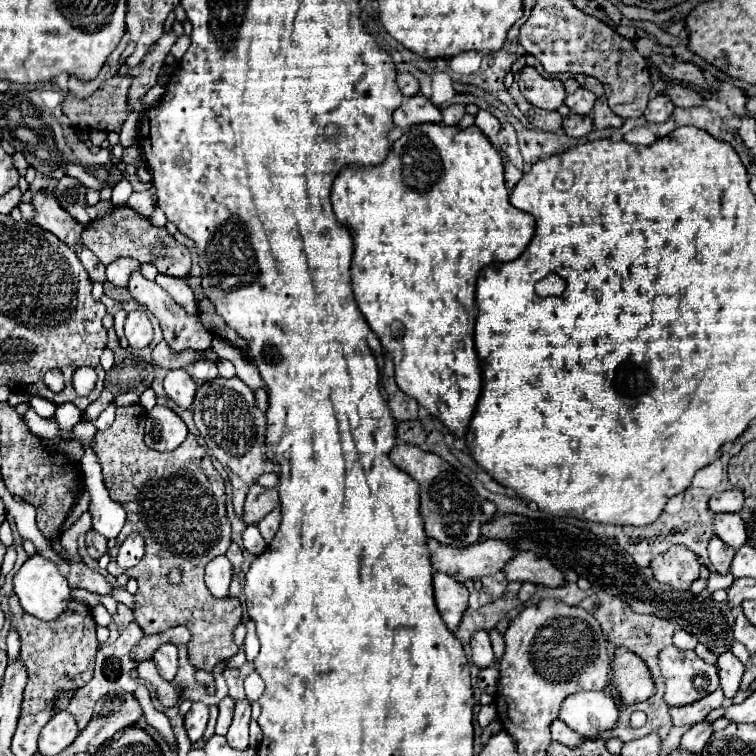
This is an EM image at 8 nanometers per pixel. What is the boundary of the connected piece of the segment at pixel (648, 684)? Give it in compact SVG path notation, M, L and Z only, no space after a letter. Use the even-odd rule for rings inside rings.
M618 648L614 652L612 674L606 690L612 688L618 690L618 698L624 706L644 702L652 696L652 692L656 692L646 664L634 656L634 652L626 652L626 648Z

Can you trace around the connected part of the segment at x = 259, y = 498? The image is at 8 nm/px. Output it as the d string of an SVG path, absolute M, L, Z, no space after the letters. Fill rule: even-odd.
M254 484L250 488L250 492L248 492L248 504L246 504L246 512L244 512L244 522L246 524L260 522L278 504L280 504L280 498L278 498L278 492L274 488Z

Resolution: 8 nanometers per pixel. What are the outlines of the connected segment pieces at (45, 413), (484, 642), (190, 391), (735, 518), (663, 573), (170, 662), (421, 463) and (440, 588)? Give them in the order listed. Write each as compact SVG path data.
M32 396L30 408L32 408L38 416L42 416L42 418L52 418L52 416L54 416L54 410L56 410L56 406L54 406L50 400L44 400L42 396Z
M474 632L472 640L470 640L470 650L472 650L472 662L478 668L488 668L494 662L494 654L492 654L492 644L490 644L490 636L486 632Z
M184 368L170 370L164 378L164 390L166 396L172 398L178 406L190 408L196 392L196 382L190 378L190 374Z
M734 512L714 514L714 534L732 548L740 548L746 542L746 526L740 514Z
M676 544L664 554L656 556L650 562L650 568L656 580L672 586L674 590L686 590L700 574L698 556L682 544Z
M166 642L166 644L160 644L156 648L156 652L152 654L152 660L158 668L158 674L164 678L164 680L172 680L176 676L176 666L178 666L178 652L176 652L176 646Z
M396 444L390 452L390 460L398 468L412 474L412 478L420 484L420 514L428 536L432 536L440 544L474 544L476 540L480 540L480 496L470 486L470 480L466 484L466 474L462 474L454 466L450 468L446 460L414 444Z
M434 572L434 600L444 624L456 632L468 604L468 588L442 572Z

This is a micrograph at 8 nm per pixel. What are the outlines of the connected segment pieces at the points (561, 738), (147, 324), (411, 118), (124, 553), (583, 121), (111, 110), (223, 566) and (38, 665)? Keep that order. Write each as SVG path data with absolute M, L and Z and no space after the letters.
M556 720L556 722L552 722L552 728L550 728L550 732L552 732L552 740L556 740L556 742L562 742L562 744L566 744L566 746L576 746L576 744L580 744L580 740L584 740L582 736L578 736L574 730L570 730L562 720Z
M132 310L126 316L126 340L132 348L146 348L152 342L152 322L144 310Z
M422 94L406 98L404 104L394 110L392 118L394 118L394 124L400 126L400 128L408 128L408 126L420 124L420 122L442 122L440 108L436 108Z
M132 533L126 538L119 548L116 558L117 564L126 569L135 566L145 552L143 537L138 533Z
M568 114L564 118L564 124L562 124L566 136L570 138L582 138L582 136L588 136L592 130L594 130L594 122L590 116L582 116L582 114Z
M116 74L108 78L92 96L78 98L72 92L64 96L64 114L70 118L72 126L78 132L90 132L90 130L102 130L102 132L120 132L128 110L128 90L130 90L132 76L130 74Z
M218 556L206 566L206 586L212 592L212 596L226 598L230 578L232 578L232 564L226 556Z
M12 592L8 598L10 606L10 628L20 634L22 652L20 662L28 670L28 684L24 688L24 700L22 700L22 712L36 714L44 708L48 708L50 700L58 696L58 692L74 692L82 688L90 678L94 670L94 656L98 650L96 640L96 622L92 618L90 608L84 602L72 600L68 610L62 612L52 622L42 622L24 612L20 606L18 596Z

